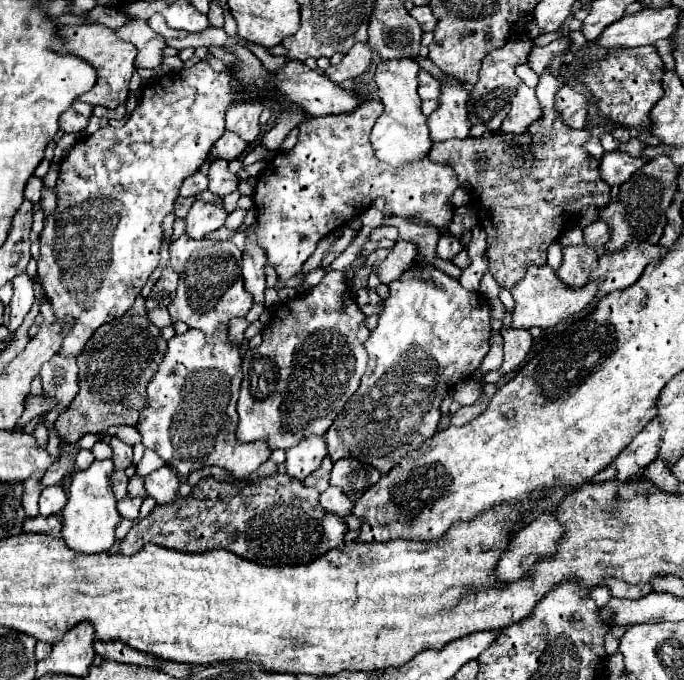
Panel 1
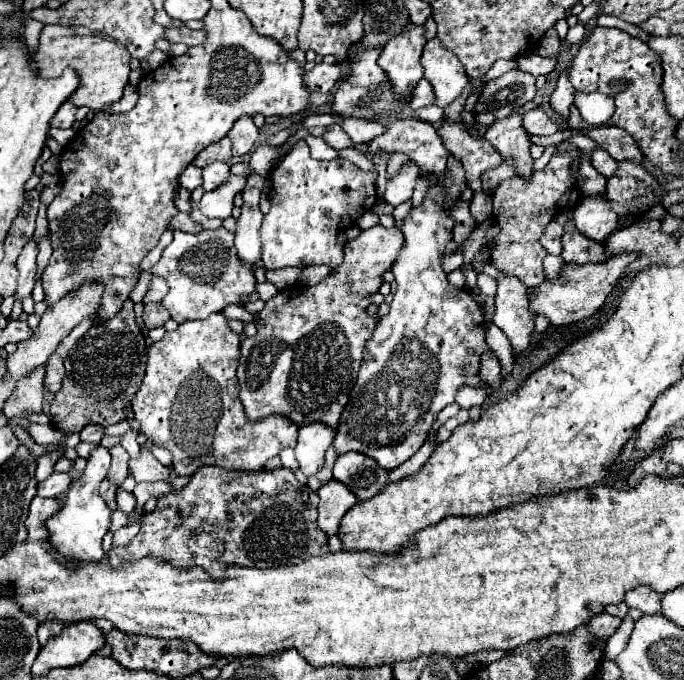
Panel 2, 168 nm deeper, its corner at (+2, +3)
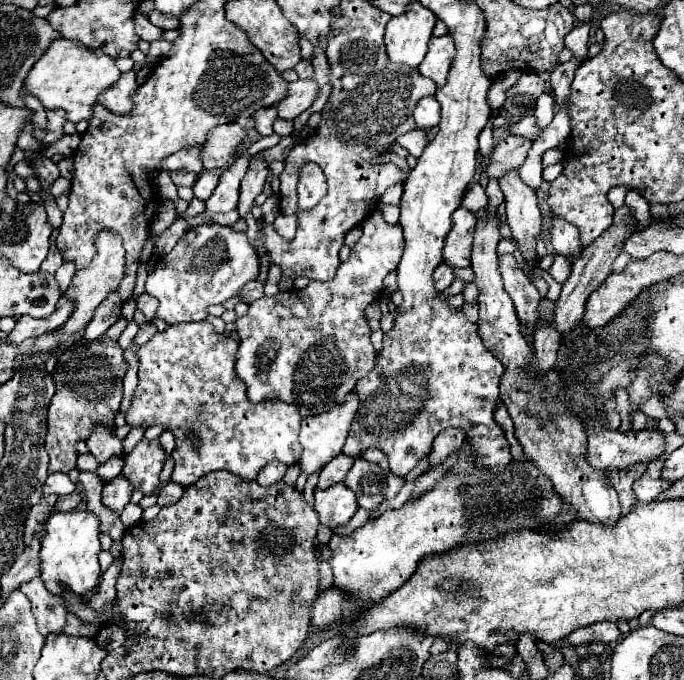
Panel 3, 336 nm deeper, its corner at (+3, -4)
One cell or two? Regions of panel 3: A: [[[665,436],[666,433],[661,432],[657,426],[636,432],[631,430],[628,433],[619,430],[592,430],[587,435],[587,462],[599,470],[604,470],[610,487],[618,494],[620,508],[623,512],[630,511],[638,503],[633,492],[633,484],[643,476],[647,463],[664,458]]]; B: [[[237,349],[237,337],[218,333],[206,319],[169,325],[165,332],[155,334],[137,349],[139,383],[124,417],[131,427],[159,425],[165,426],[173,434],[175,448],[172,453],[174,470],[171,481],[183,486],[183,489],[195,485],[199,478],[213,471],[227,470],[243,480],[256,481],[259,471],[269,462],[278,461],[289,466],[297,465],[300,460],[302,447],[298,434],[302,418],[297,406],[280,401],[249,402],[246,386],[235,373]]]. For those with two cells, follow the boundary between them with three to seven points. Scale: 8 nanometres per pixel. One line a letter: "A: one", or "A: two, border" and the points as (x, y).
A: two, border (646, 463), (640, 462), (626, 468), (604, 471)
B: one

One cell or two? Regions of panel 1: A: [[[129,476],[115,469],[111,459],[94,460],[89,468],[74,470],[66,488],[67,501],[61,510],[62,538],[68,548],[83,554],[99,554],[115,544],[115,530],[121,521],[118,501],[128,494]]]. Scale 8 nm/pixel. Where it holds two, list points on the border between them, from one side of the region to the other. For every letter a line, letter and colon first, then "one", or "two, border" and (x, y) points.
A: two, border (115, 469), (110, 476), (110, 484), (117, 501)

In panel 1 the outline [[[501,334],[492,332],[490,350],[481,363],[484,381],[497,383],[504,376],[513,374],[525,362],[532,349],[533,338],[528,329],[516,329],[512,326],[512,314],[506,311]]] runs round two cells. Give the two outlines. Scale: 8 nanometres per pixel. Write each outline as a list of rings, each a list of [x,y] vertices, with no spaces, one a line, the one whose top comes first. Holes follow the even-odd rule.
[[[506,311],[503,320],[504,326],[501,328],[503,338],[503,361],[498,369],[486,372],[484,381],[497,383],[504,376],[513,374],[514,370],[520,369],[525,362],[528,352],[532,349],[533,338],[528,329],[516,329],[512,326],[512,314]]]
[[[495,331],[492,332],[490,339],[490,350],[484,356],[481,363],[481,372],[483,375],[486,372],[500,368],[503,361],[503,338],[500,333]]]

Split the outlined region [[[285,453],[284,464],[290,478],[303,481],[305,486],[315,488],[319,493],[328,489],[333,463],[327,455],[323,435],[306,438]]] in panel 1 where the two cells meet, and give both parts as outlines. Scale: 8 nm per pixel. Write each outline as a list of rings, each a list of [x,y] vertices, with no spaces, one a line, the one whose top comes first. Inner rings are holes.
[[[323,435],[306,438],[297,446],[285,451],[286,474],[295,480],[304,481],[306,476],[317,470],[323,458],[327,456],[328,449]]]
[[[327,455],[323,458],[317,470],[314,470],[314,472],[304,478],[303,484],[307,487],[315,488],[315,490],[318,490],[319,493],[322,493],[329,487],[329,479],[332,468],[332,460],[330,459],[330,456]]]

